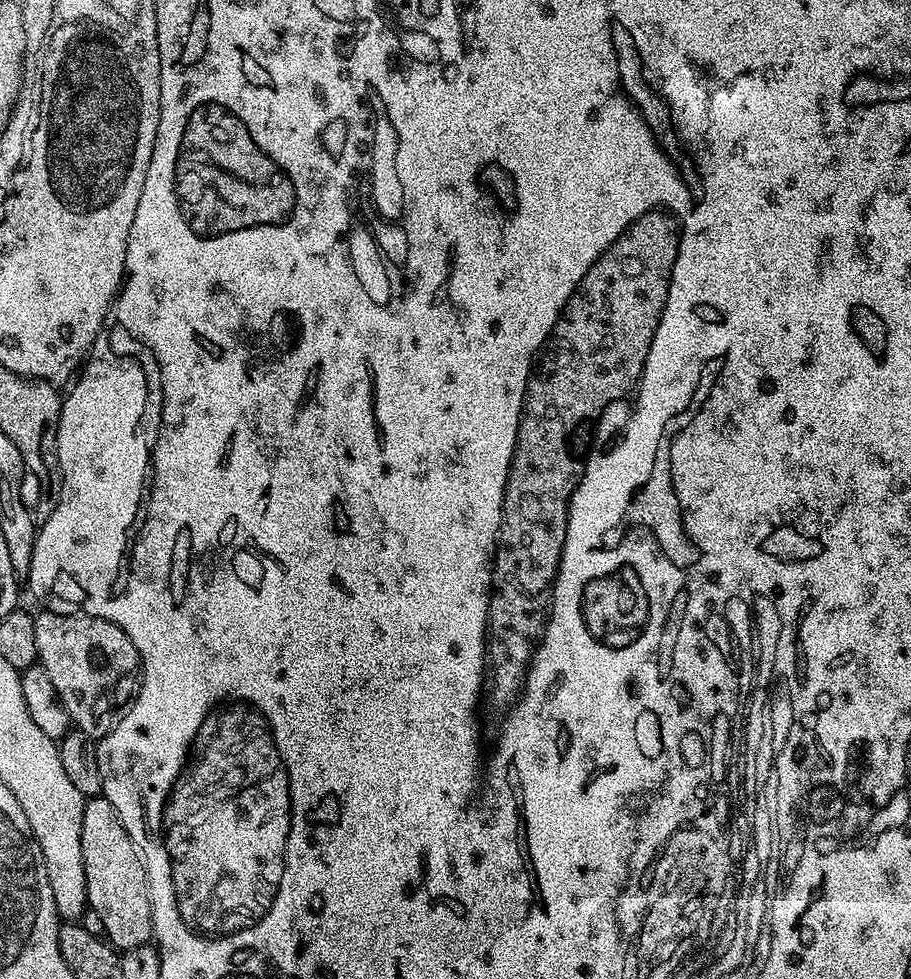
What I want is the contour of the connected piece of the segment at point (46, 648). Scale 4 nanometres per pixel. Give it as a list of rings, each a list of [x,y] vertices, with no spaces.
[[[43,611],[35,613],[34,636],[39,667],[44,668],[46,674],[50,674],[50,680],[54,682],[56,693],[60,695],[60,700],[68,712],[71,723],[83,732],[85,737],[105,736],[115,725],[122,709],[138,691],[138,677],[142,672],[140,654],[136,651],[134,642],[118,625],[109,620],[103,620],[101,616]]]

